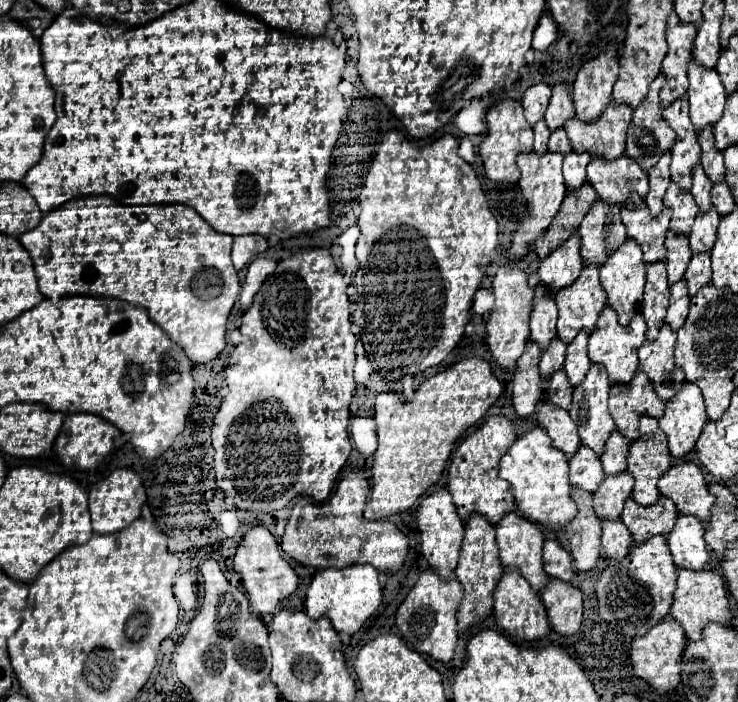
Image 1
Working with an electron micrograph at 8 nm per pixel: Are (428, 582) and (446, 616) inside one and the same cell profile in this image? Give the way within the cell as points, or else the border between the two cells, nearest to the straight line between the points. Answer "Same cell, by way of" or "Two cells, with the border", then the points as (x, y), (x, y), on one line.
Same cell, by way of (435, 589), (439, 600), (451, 613)

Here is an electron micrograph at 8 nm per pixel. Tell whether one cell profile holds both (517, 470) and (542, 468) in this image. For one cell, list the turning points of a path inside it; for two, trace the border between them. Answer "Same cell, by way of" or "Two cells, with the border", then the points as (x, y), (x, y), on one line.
Same cell, by way of (529, 469)

